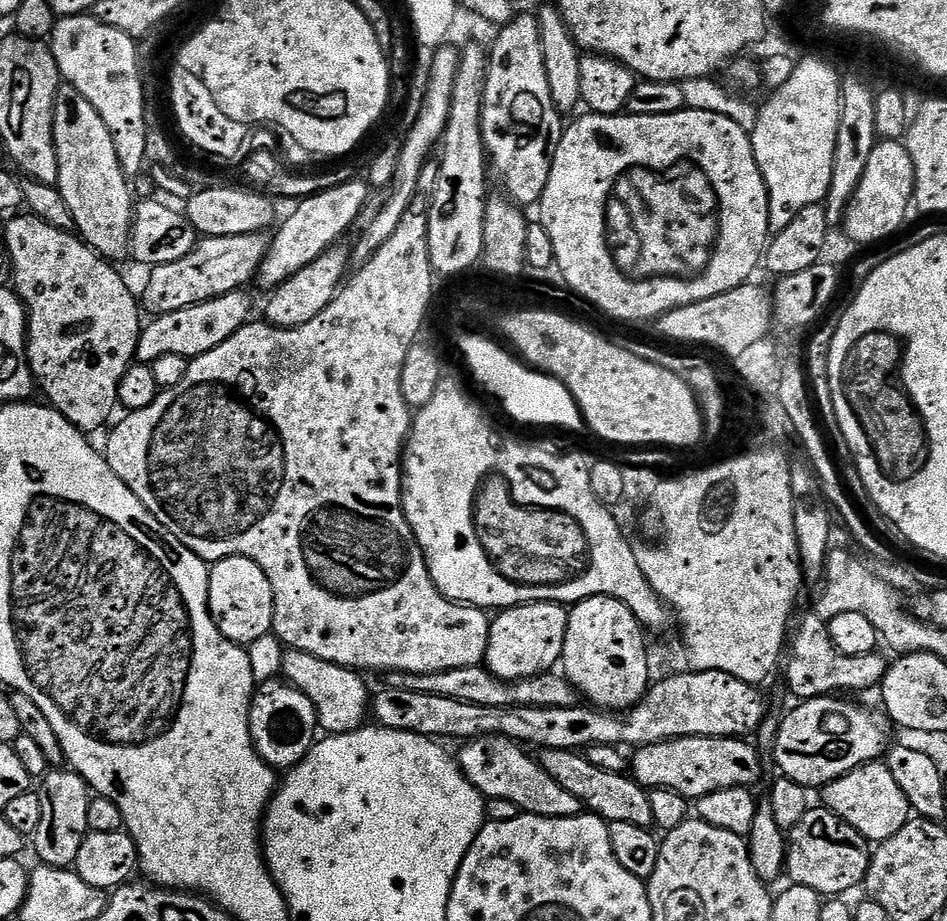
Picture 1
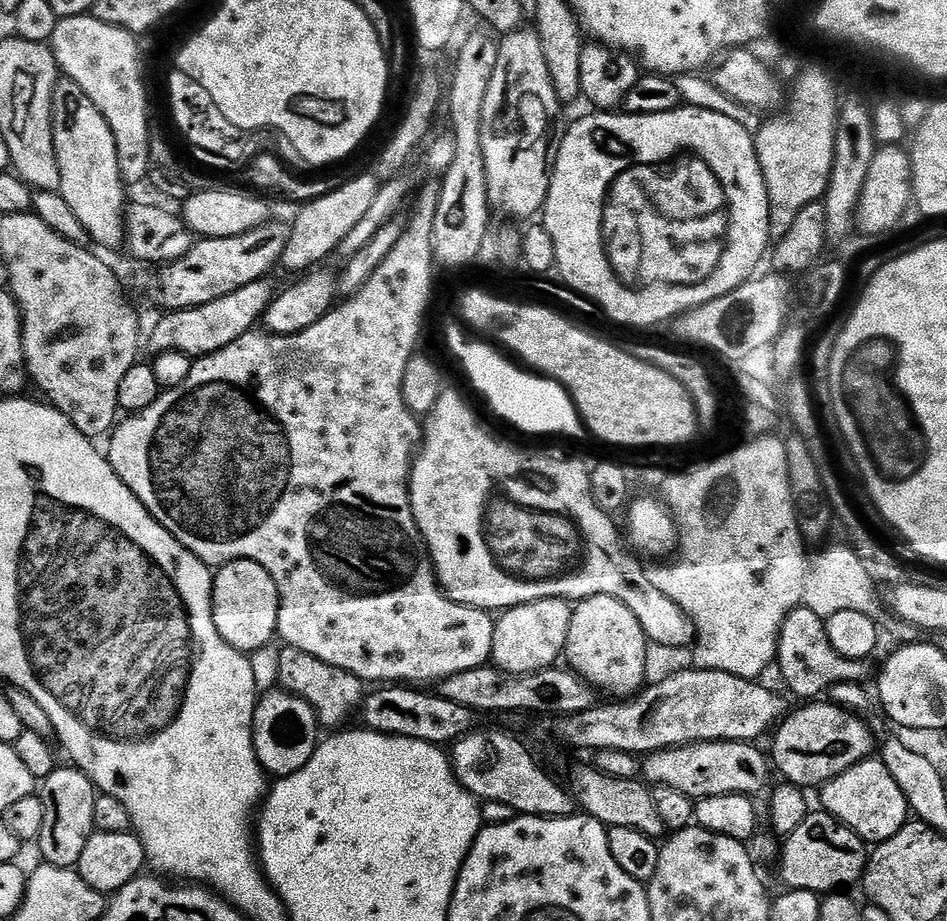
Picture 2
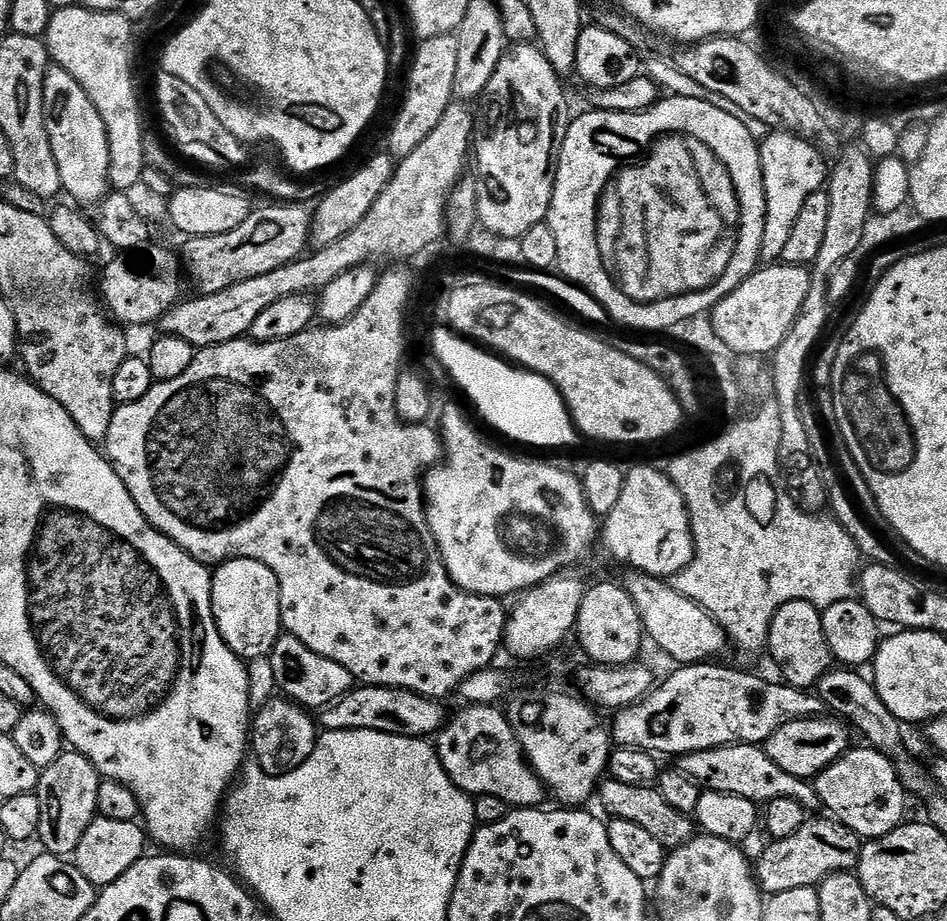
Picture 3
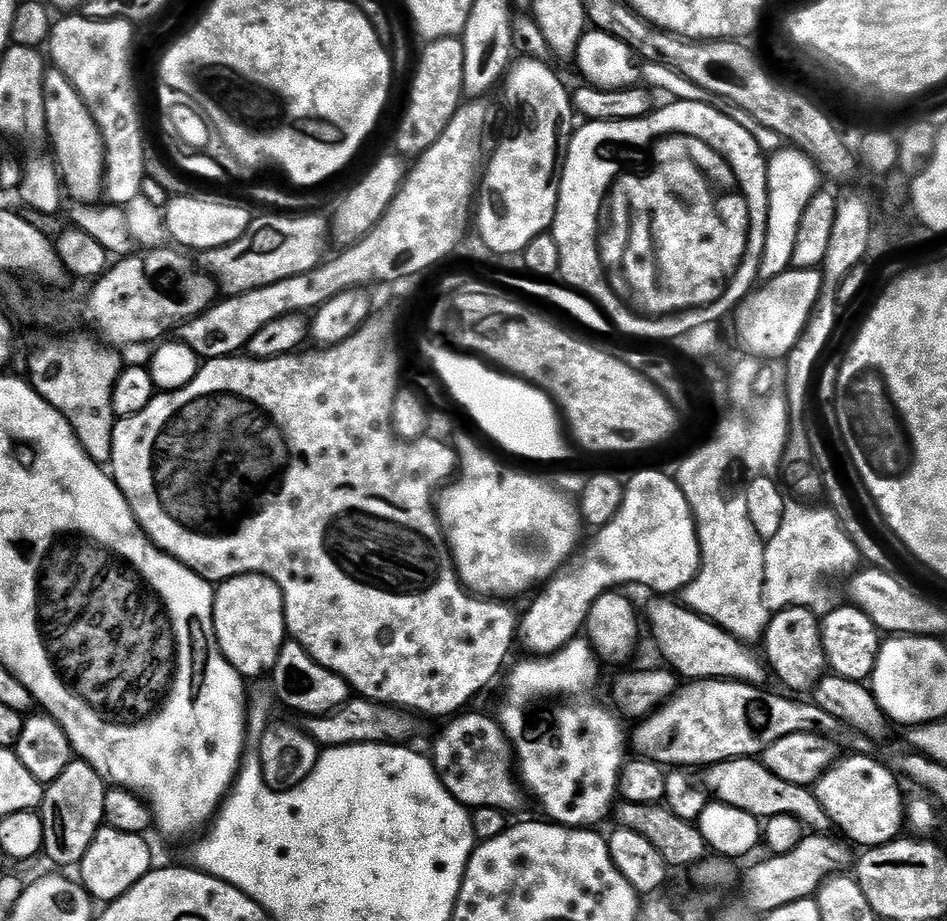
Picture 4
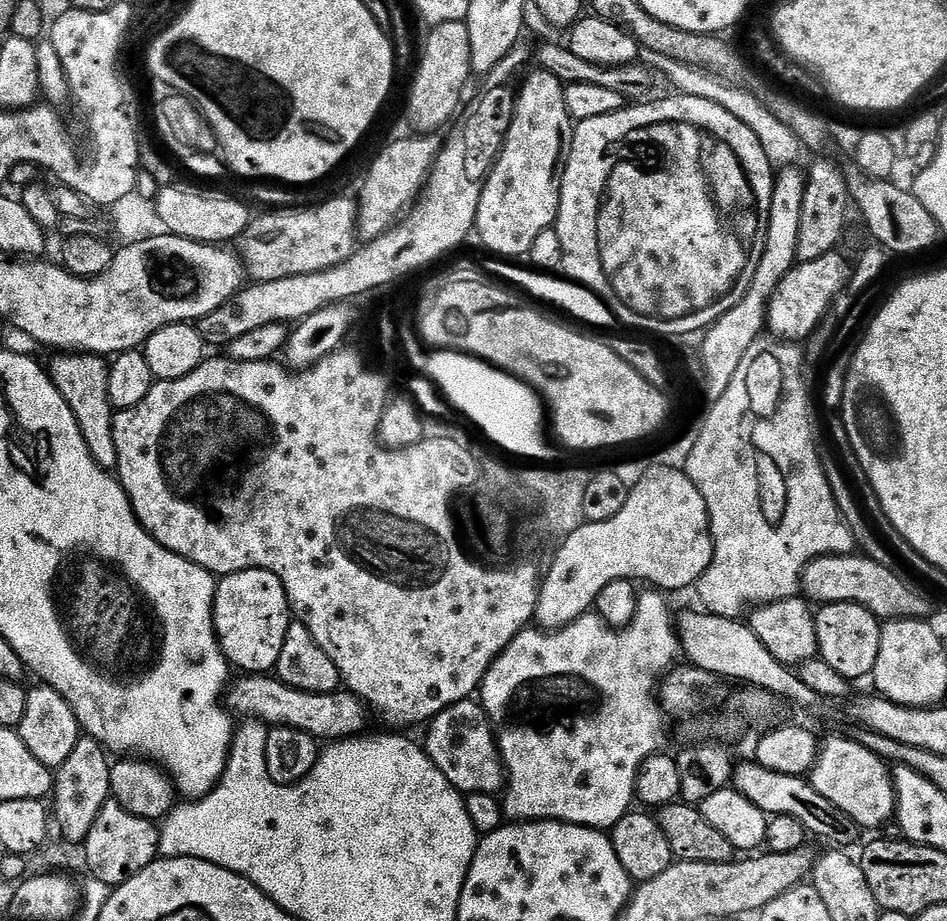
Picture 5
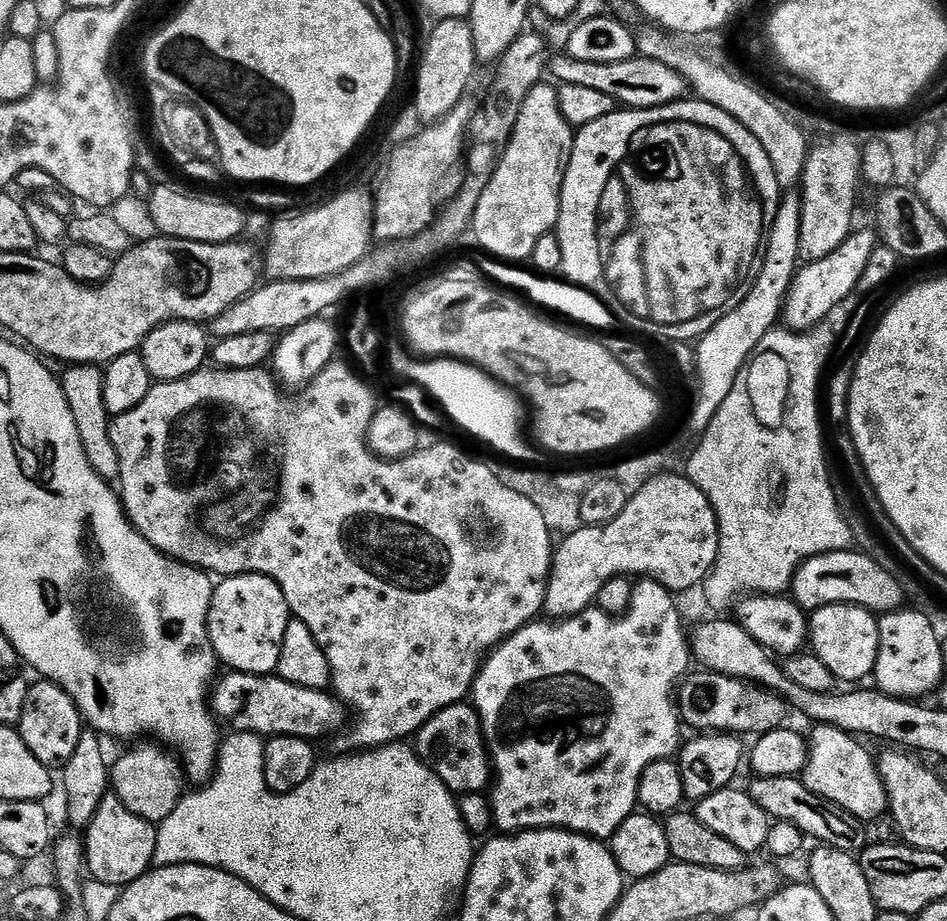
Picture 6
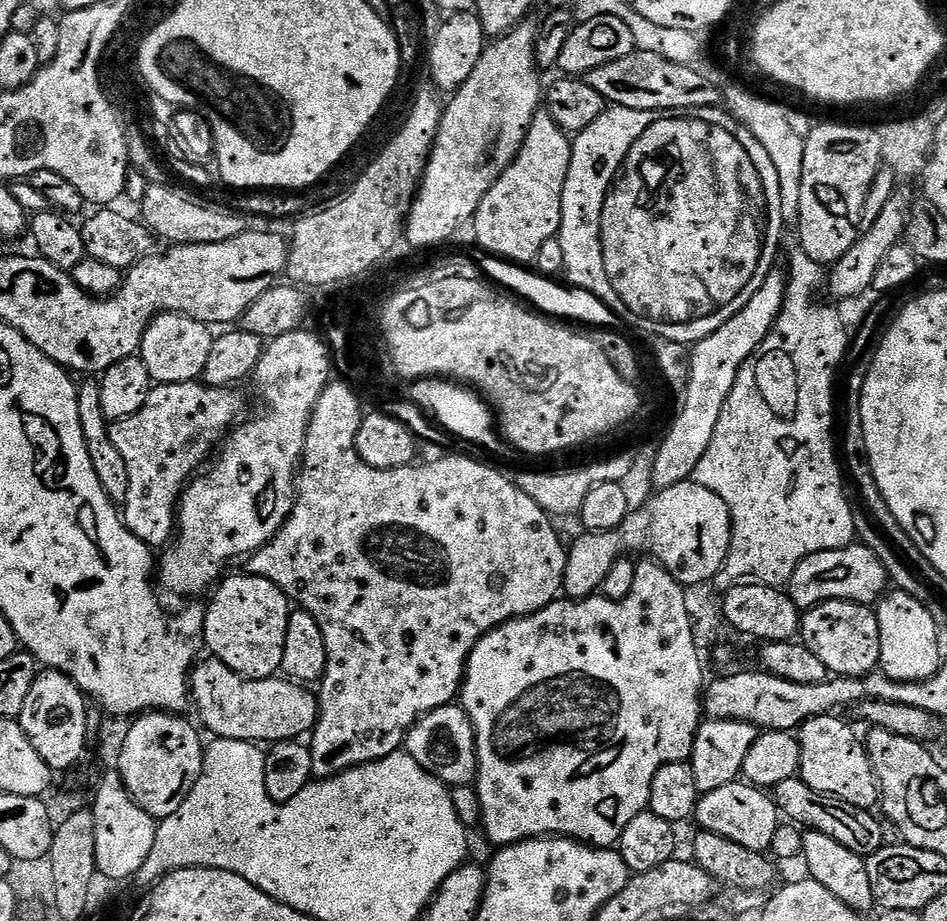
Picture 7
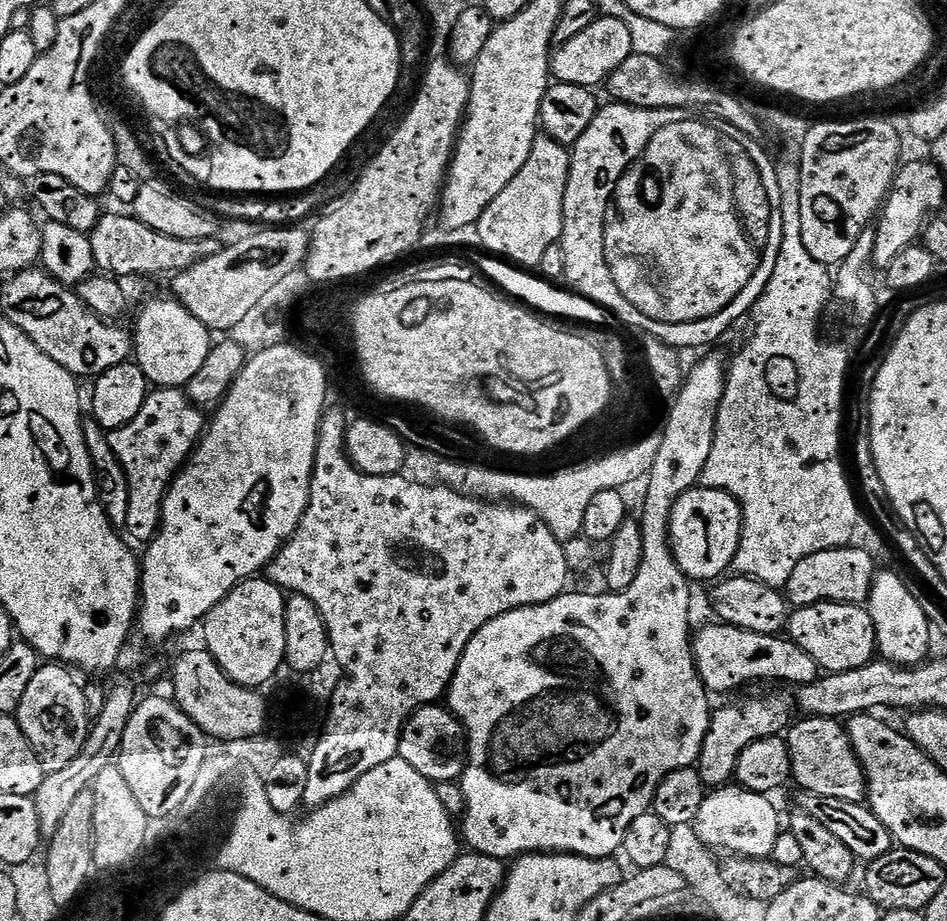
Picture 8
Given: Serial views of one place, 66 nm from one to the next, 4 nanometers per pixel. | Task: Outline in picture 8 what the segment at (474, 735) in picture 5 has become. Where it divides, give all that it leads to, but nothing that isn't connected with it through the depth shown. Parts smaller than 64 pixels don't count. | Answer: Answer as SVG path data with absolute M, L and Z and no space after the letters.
M447 707L419 708L404 723L398 756L399 759L410 762L410 766L414 766L414 770L418 770L418 774L422 774L428 780L433 782L459 781L464 775L464 767L468 764L468 738L464 726Z

